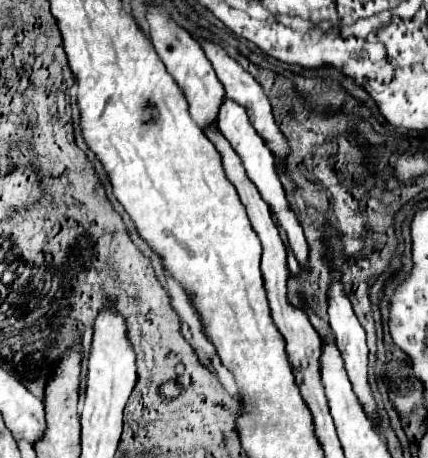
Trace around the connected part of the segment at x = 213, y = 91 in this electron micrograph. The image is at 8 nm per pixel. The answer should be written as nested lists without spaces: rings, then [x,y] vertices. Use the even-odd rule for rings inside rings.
[[[152,8],[148,12],[148,22],[150,22],[150,40],[152,40],[160,60],[164,62],[166,70],[176,80],[176,84],[182,88],[182,92],[188,100],[188,106],[190,106],[192,120],[202,130],[206,130],[206,124],[218,126],[216,120],[218,120],[218,112],[220,112],[220,106],[222,106],[222,100],[226,94],[224,94],[222,82],[218,80],[210,60],[206,60],[206,54],[202,52],[200,44],[194,42],[190,38],[190,34],[186,30],[182,30],[174,20],[170,20],[170,16],[164,10]]]

